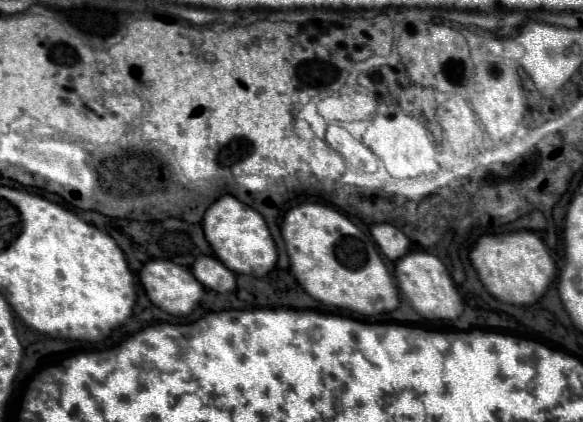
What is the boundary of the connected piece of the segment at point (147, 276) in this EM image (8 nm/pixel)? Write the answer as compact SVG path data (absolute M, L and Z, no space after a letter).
M166 259L148 261L140 271L148 299L170 315L190 315L204 295L204 287L190 269Z

